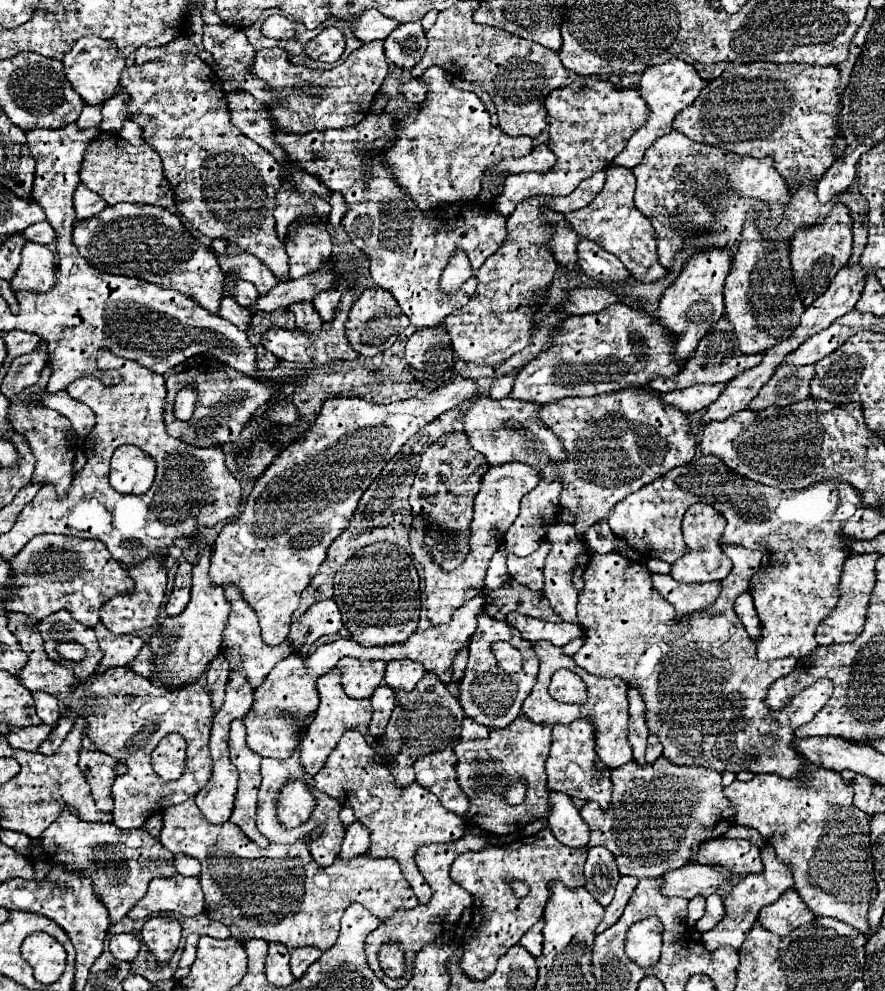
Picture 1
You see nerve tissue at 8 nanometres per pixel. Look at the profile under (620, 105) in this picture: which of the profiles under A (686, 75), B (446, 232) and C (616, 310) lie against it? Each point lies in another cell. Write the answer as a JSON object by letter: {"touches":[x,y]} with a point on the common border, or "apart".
{"A":{"touches":[639,127]},"B":{"touches":[497,211]},"C":"apart"}

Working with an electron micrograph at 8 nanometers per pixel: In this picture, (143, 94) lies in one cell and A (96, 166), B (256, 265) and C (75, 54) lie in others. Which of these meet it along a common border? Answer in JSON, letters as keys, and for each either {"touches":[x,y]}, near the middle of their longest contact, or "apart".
{"A":{"touches":[164,173]},"B":{"touches":[263,264]},"C":{"touches":[120,77]}}

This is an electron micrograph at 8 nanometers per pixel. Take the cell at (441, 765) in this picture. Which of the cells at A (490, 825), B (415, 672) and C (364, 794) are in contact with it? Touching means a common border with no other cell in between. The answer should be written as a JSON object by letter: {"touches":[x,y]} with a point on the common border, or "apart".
{"A":{"touches":[458,782]},"B":"apart","C":{"touches":[438,799]}}

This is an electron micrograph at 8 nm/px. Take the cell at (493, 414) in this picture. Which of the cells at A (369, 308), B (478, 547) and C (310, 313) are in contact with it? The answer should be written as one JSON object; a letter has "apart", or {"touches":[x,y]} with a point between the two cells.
{"A":"apart","B":{"touches":[518,462]},"C":"apart"}

